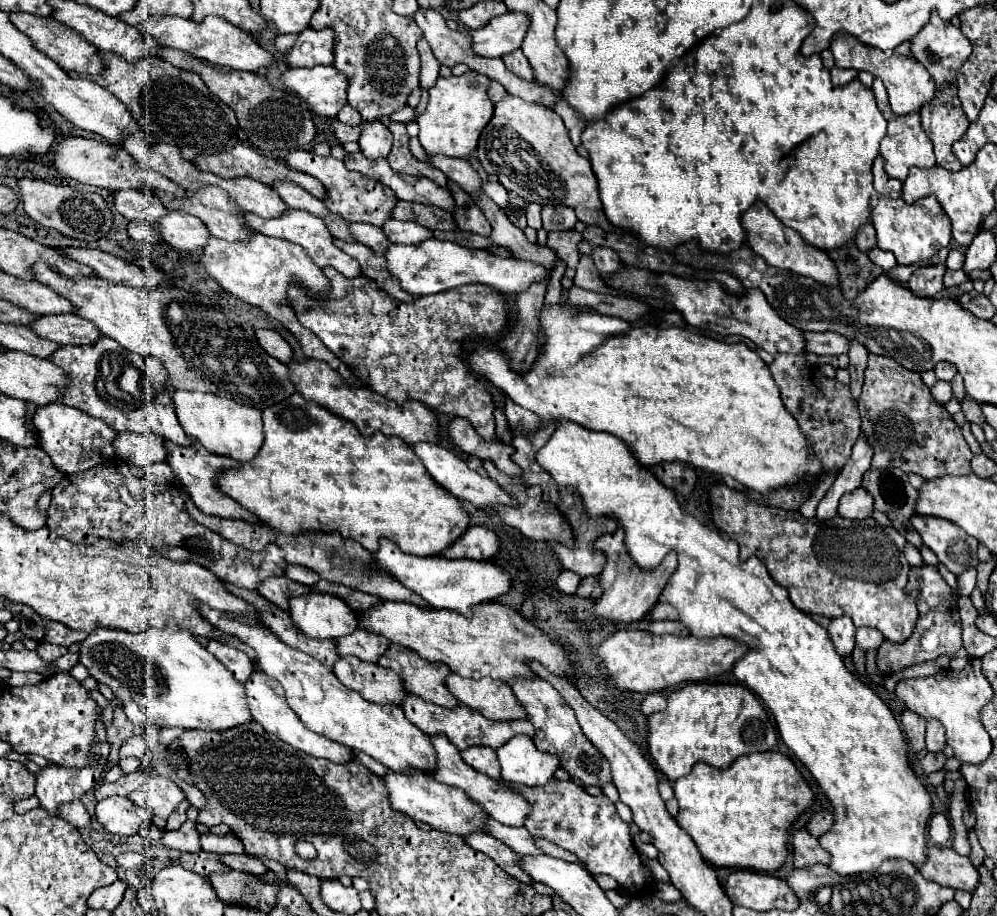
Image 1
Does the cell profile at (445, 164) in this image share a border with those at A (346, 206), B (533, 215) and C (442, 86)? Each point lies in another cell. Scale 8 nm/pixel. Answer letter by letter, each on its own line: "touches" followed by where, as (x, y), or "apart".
A: apart
B: apart
C: touches (448, 155)

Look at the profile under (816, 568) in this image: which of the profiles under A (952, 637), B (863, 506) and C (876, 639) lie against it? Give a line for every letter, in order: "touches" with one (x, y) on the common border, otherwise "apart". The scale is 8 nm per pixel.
A: touches (916, 609)
B: touches (852, 518)
C: touches (875, 628)

